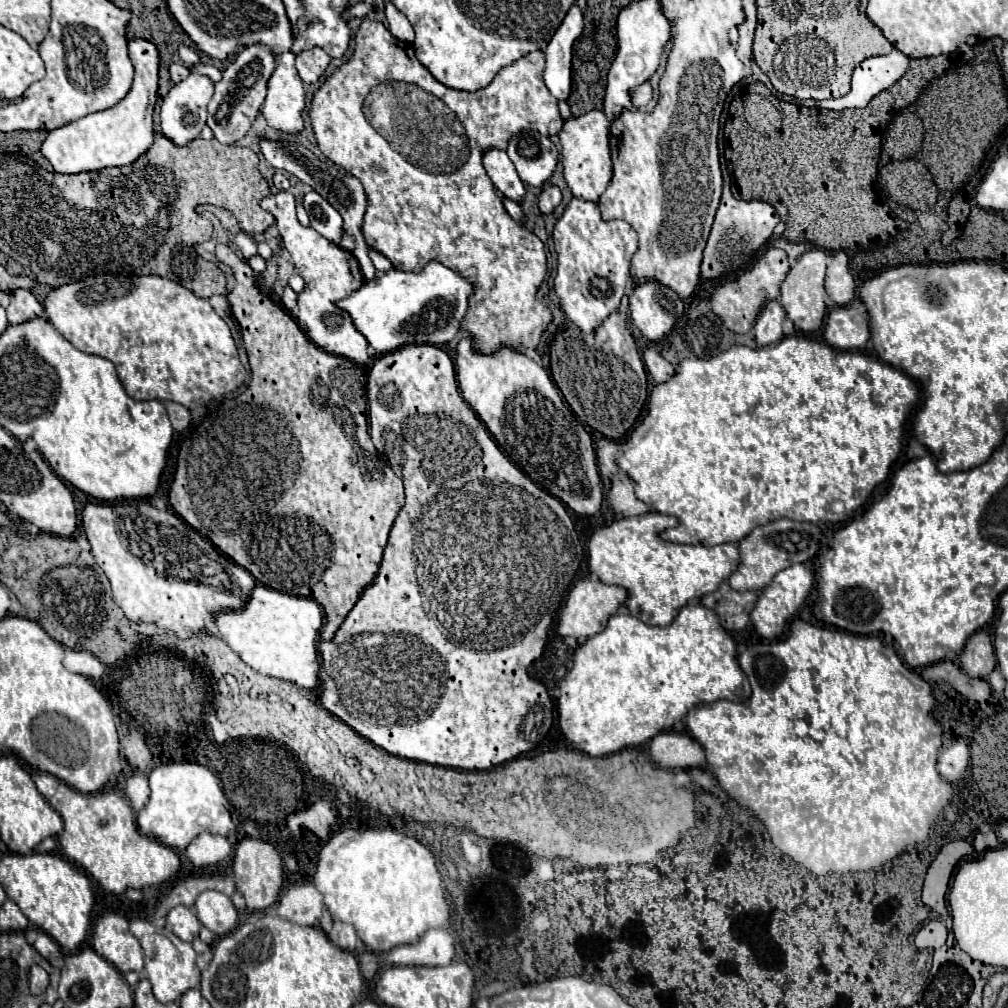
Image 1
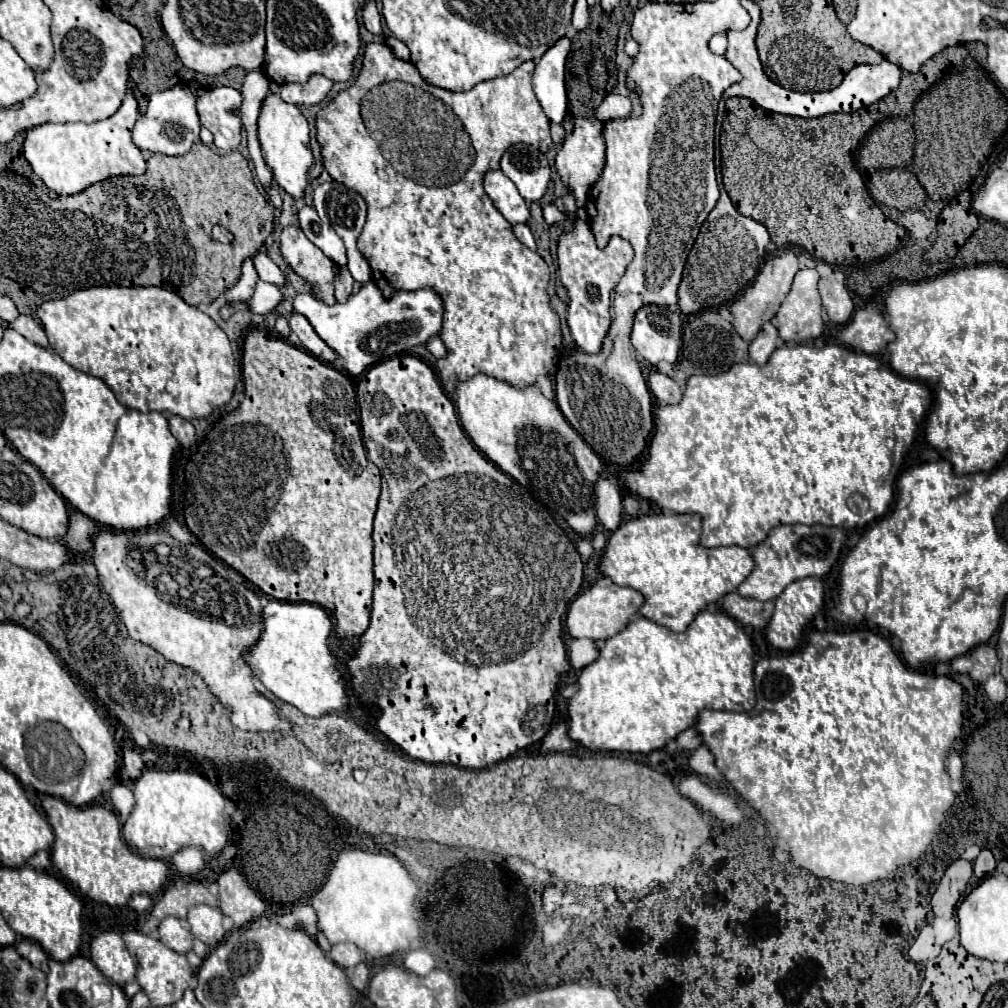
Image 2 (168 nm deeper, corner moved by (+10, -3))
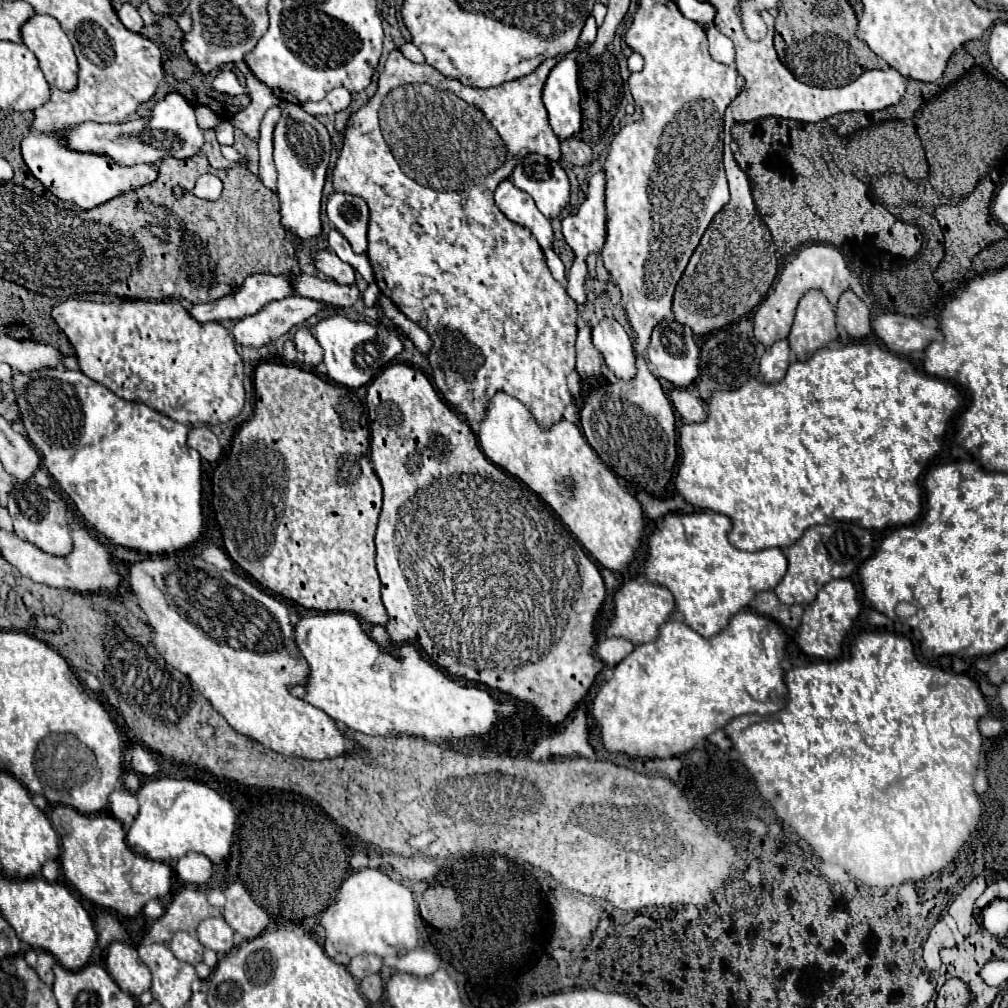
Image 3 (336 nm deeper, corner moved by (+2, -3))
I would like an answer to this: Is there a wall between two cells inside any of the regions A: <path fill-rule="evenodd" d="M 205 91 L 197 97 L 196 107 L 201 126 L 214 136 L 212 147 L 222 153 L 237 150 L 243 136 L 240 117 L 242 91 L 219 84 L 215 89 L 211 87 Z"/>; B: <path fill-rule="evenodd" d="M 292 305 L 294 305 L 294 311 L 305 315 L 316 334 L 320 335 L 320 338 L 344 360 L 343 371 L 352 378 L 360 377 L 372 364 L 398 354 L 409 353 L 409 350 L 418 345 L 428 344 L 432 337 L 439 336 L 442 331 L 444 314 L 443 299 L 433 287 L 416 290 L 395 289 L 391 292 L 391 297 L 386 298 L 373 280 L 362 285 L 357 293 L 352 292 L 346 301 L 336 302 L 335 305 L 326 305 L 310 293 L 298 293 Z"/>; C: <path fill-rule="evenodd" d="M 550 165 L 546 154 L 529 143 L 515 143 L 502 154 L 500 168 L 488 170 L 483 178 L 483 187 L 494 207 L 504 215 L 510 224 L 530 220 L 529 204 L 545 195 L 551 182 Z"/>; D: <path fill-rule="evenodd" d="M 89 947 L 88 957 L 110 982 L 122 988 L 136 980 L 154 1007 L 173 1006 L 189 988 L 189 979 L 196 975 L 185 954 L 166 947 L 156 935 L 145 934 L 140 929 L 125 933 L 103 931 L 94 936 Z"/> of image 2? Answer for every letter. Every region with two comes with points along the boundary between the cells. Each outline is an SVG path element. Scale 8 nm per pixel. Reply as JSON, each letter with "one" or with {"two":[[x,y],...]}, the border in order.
{"A":"one","B":"one","C":{"two":[[499,168],[515,186],[528,204]]},"D":{"two":[[121,933],[120,936],[127,950],[136,961],[135,979]]}}

